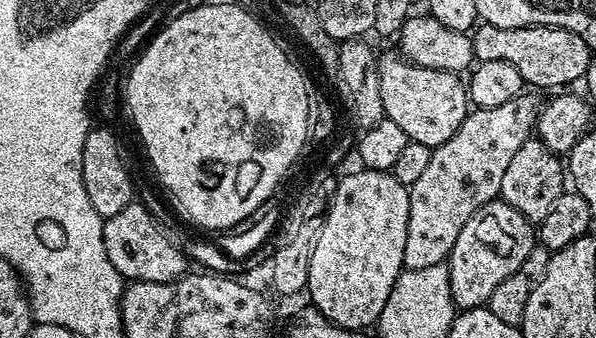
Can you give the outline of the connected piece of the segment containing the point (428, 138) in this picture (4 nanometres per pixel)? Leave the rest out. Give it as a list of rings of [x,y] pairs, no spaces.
[[[393,52],[377,60],[385,115],[391,122],[396,122],[410,140],[428,148],[438,148],[455,134],[455,130],[459,130],[463,118],[471,111],[466,81],[456,72],[420,68]]]

